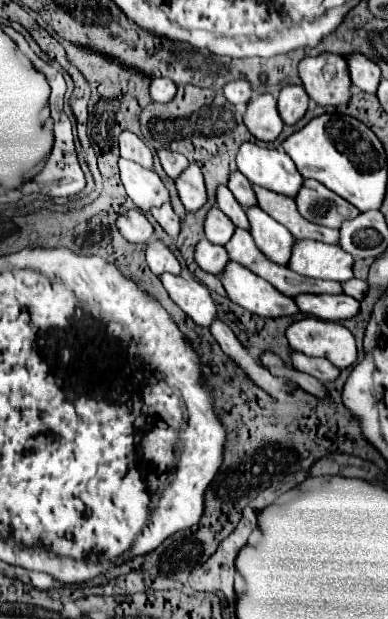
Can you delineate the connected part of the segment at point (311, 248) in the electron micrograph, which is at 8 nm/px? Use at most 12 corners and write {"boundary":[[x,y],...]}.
{"boundary":[[295,239],[287,267],[347,281],[353,257],[339,245]]}

